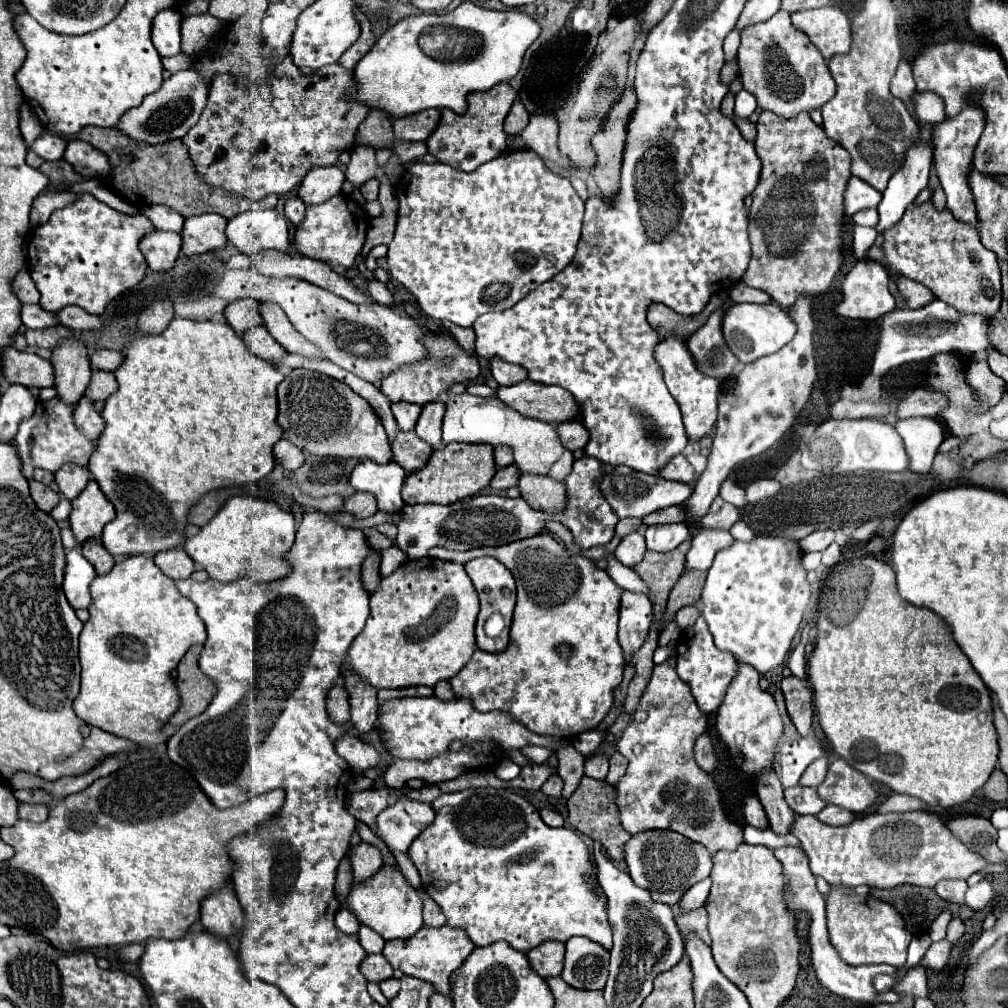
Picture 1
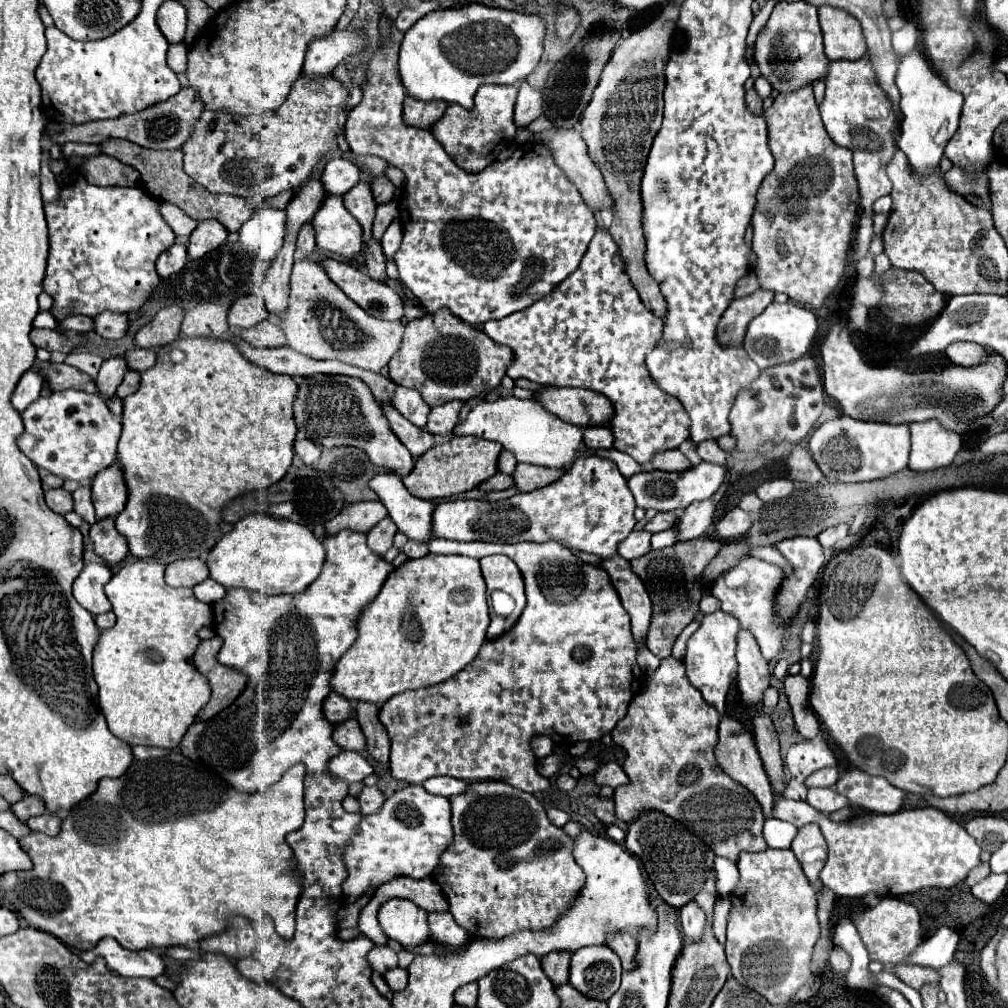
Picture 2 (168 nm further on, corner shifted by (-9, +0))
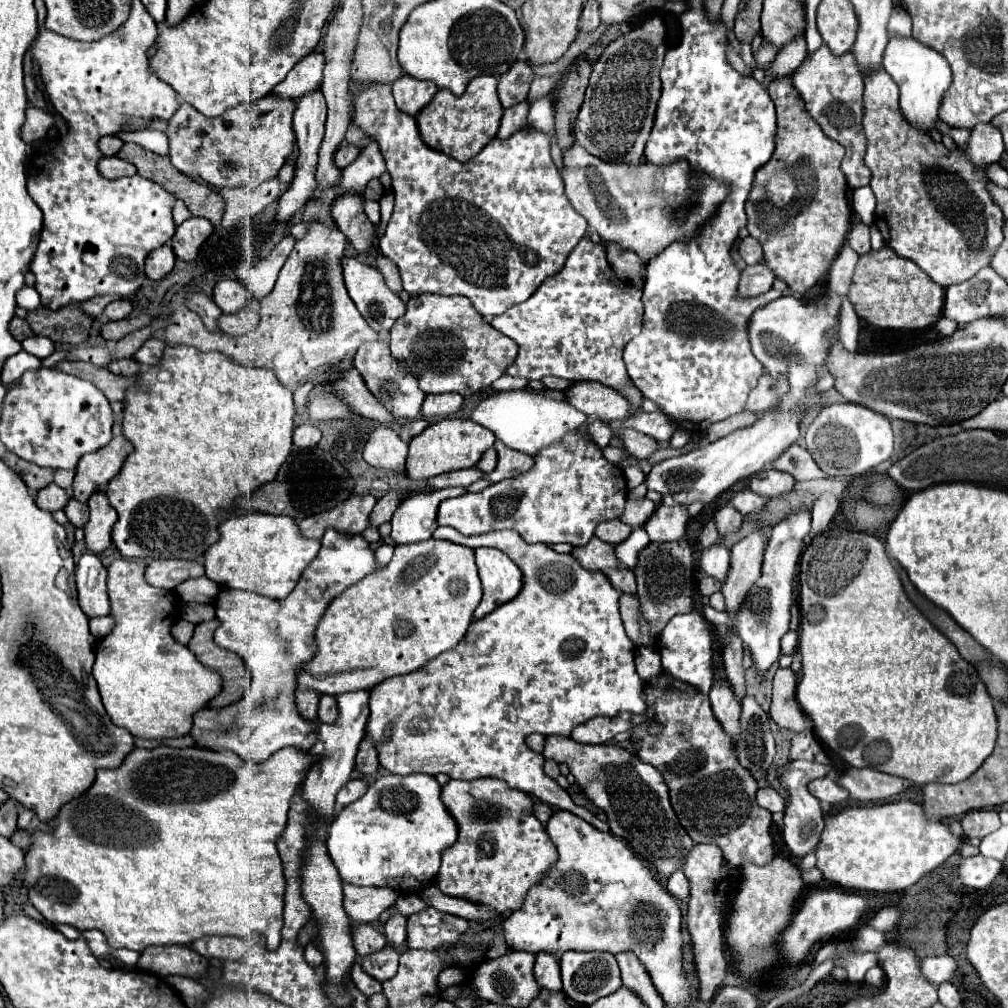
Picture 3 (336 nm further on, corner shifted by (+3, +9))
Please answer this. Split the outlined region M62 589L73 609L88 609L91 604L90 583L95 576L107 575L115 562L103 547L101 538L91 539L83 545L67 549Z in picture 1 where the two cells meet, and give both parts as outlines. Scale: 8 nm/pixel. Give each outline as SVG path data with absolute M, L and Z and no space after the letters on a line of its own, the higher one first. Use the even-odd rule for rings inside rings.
M101 538L91 539L83 543L83 545L80 545L79 548L81 554L84 555L85 559L95 568L97 576L107 575L117 561L117 559L113 558L105 547L103 547Z
M79 547L67 549L62 589L73 609L88 609L91 604L90 583L97 573L93 565L81 554Z

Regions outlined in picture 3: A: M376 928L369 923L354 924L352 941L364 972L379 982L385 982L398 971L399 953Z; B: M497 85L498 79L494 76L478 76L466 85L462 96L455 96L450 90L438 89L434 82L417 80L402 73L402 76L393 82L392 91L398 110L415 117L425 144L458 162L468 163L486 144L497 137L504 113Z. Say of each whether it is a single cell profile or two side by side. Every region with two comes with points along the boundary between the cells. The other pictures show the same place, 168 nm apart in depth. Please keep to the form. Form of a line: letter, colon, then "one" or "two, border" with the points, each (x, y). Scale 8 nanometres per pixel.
A: two, border (388, 945), (373, 953), (359, 959)
B: two, border (439, 89), (427, 103), (414, 116)

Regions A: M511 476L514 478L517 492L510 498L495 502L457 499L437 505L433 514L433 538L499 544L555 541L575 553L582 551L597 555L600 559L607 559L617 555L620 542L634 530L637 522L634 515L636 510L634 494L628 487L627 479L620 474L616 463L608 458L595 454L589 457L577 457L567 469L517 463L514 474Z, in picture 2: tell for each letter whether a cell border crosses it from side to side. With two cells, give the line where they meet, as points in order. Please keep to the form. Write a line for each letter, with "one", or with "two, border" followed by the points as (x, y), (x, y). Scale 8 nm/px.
A: two, border (565, 469), (559, 478), (544, 486), (535, 490), (517, 492)

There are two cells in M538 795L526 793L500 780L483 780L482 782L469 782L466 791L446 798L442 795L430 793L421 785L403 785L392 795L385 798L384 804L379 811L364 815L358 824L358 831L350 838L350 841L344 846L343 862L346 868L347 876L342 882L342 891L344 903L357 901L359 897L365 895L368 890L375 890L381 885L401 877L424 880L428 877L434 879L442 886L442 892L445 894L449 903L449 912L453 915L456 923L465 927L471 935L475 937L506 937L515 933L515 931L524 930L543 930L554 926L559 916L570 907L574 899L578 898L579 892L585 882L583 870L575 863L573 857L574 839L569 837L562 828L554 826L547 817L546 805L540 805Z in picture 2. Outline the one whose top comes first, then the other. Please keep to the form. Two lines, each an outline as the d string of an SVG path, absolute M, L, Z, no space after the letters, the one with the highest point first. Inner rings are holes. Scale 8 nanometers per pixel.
M500 780L469 782L466 791L449 797L454 837L452 844L447 847L447 851L442 853L438 868L435 868L431 878L442 886L442 892L445 894L449 903L450 914L453 915L458 925L465 927L466 931L470 933L471 938L506 937L507 935L515 933L515 931L543 930L549 928L549 926L554 926L559 916L562 916L563 912L570 907L574 899L578 898L586 877L583 874L583 870L575 863L573 857L574 839L569 837L562 828L556 827L550 822L547 817L546 805L542 807L538 798L540 798L538 795L526 793Z
M403 785L385 798L379 811L364 815L358 831L344 846L347 876L342 882L344 903L357 901L368 890L401 877L424 880L433 876L441 855L453 841L449 798L430 793L421 785Z

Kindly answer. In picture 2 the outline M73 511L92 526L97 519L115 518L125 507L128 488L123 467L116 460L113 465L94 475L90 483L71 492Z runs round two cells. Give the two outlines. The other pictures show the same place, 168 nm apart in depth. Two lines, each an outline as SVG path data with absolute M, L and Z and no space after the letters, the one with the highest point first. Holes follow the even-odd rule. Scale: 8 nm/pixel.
M119 461L94 475L89 487L97 519L115 518L125 507L128 488Z
M82 483L82 486L71 492L73 497L74 508L73 511L92 526L96 523L97 517L95 515L95 509L91 500L91 491L89 483Z

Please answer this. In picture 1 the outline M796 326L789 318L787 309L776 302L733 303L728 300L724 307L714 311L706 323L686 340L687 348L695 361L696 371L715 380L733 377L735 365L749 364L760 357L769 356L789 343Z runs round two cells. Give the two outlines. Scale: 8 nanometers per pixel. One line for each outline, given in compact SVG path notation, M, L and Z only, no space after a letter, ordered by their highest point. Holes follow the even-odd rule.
M732 300L714 311L706 323L686 340L687 348L695 361L696 371L715 380L733 377L733 367L739 367L737 357L723 340L721 321L723 312L733 304Z
M776 302L733 303L722 315L723 340L737 357L739 365L749 364L760 357L769 356L789 343L796 332L796 326L789 318L787 309Z

